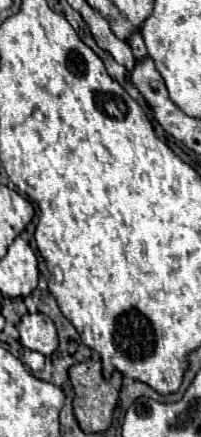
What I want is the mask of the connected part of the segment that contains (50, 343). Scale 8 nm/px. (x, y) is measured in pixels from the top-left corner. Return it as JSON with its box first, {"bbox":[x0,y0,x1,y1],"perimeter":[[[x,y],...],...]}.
{"bbox":[18,314,58,356],"perimeter":[[[24,314],[18,324],[18,332],[20,344],[28,350],[36,350],[44,356],[50,356],[58,348],[56,326],[46,314]]]}

